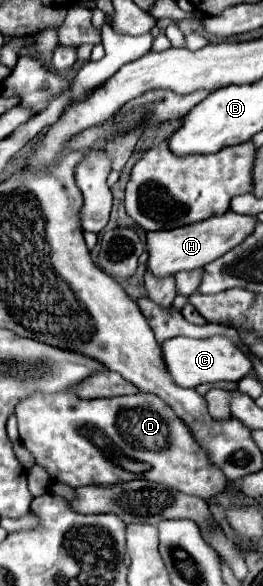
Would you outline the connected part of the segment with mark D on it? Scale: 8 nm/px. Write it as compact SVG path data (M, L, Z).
M73 392L61 394L33 394L23 400L17 410L19 436L23 446L33 454L35 462L45 468L51 480L69 484L71 488L89 486L89 484L117 484L129 480L151 480L169 484L185 494L201 496L209 500L217 492L223 492L227 478L219 468L209 464L207 454L193 440L187 424L175 416L175 412L153 394L135 394L135 396L117 396L117 398L95 398L85 400Z

